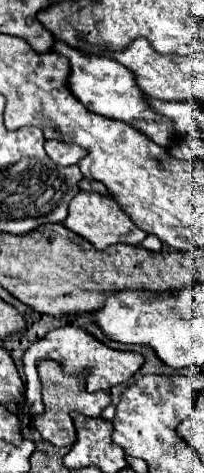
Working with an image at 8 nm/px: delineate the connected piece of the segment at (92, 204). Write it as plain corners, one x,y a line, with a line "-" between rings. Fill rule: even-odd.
79,192
73,202
69,202
69,216
63,222
65,228
77,232
81,238
85,238
87,242
91,242
97,250
105,250
111,244
123,242
123,244
141,244
145,240
145,232
139,230
133,220
123,214
123,210
117,206
117,202
113,202
113,198
105,198
101,194
95,192

